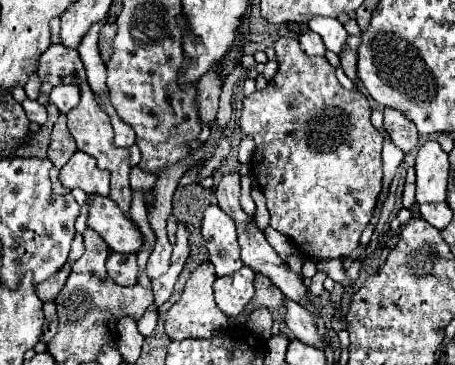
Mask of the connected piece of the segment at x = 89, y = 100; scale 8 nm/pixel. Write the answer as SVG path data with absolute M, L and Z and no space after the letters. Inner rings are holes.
M81 82L81 102L75 110L69 112L67 116L67 124L69 130L77 142L77 148L87 152L89 156L93 156L97 160L97 166L101 170L109 170L111 172L111 192L109 198L123 210L123 214L129 218L129 204L131 204L131 188L129 188L129 150L127 148L115 148L113 144L113 128L109 124L109 116L97 106L93 92L89 88L87 82Z

